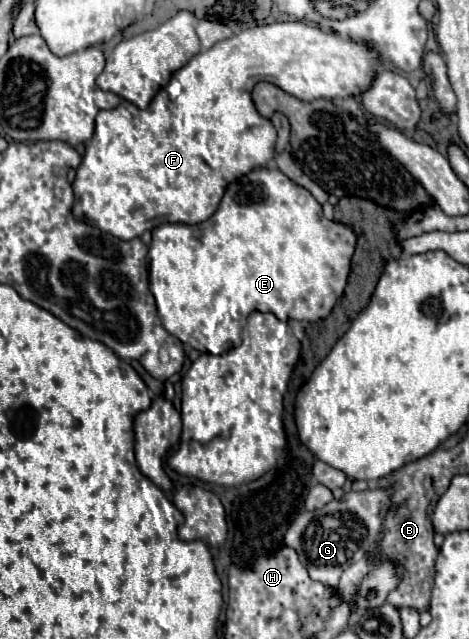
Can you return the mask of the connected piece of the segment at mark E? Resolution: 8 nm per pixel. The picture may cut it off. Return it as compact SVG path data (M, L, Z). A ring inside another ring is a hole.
M257 167L253 171L249 171L247 175L235 179L233 183L227 185L227 191L221 199L219 209L215 211L215 215L203 223L197 225L183 225L183 223L165 223L153 229L153 241L149 247L149 285L151 285L151 293L157 301L157 311L161 317L163 327L175 335L179 341L183 341L185 345L195 347L201 353L213 353L213 355L221 355L233 347L239 347L241 343L241 331L247 323L247 317L251 311L263 311L263 313L275 313L279 321L287 323L287 319L297 319L297 321L319 321L325 319L331 309L335 307L335 303L339 301L339 297L345 291L347 285L347 275L351 271L351 257L355 251L355 243L357 243L357 235L353 231L351 225L345 223L337 223L331 221L323 215L321 205L317 203L317 199L301 185L293 183L285 173L281 173L277 167Z

